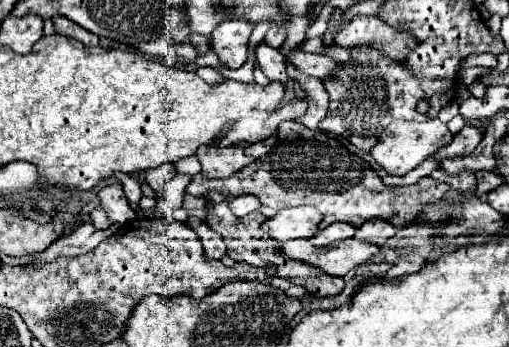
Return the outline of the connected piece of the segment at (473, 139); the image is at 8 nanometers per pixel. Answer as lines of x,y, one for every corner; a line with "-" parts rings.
464,126
462,132
456,134
446,148
440,148
440,152
436,152
434,160
440,164
442,160
452,158
452,156
468,156
470,152
474,152
480,140
482,140
482,130
474,126

